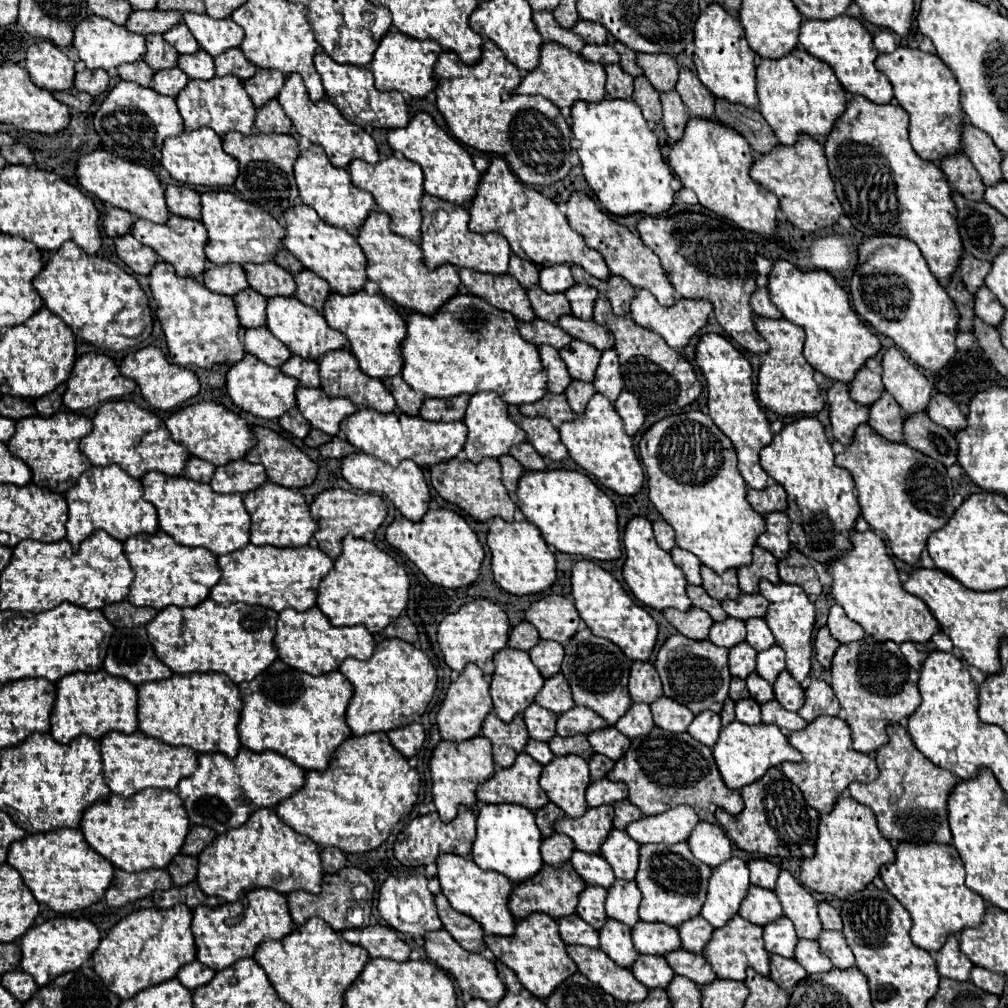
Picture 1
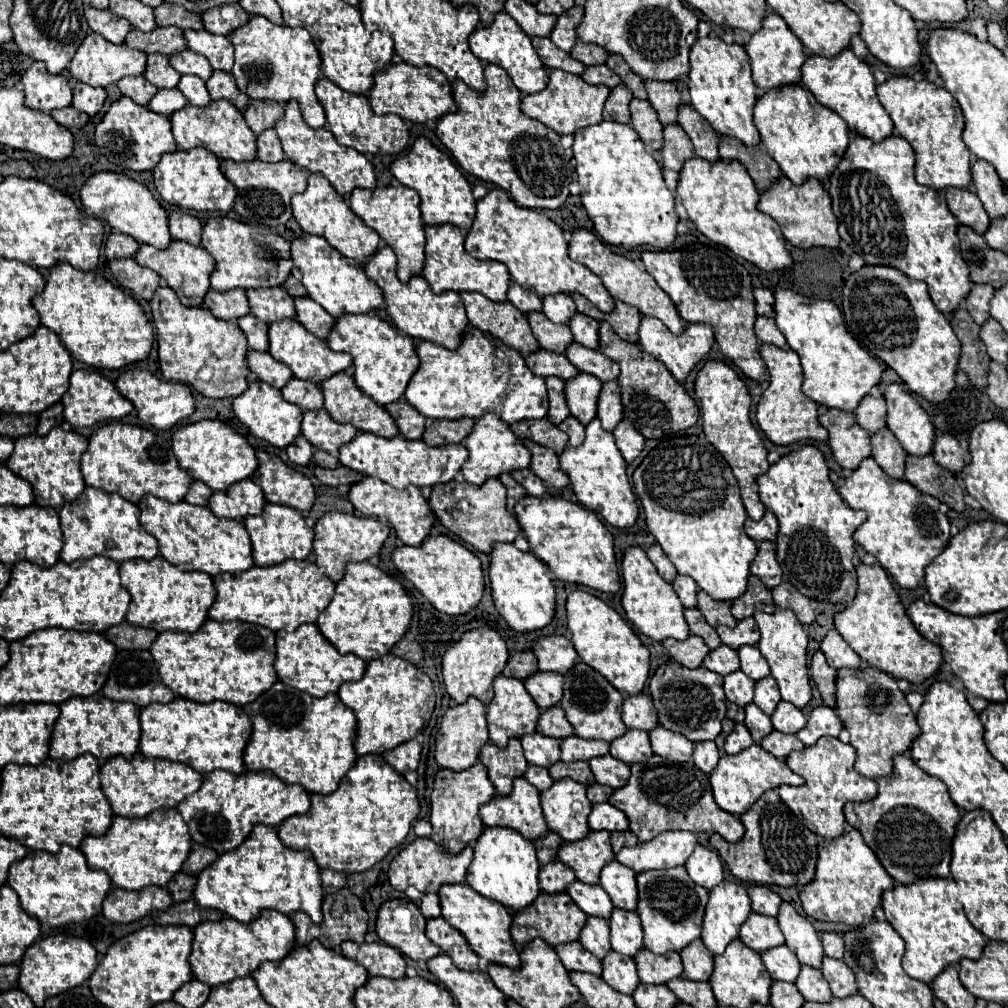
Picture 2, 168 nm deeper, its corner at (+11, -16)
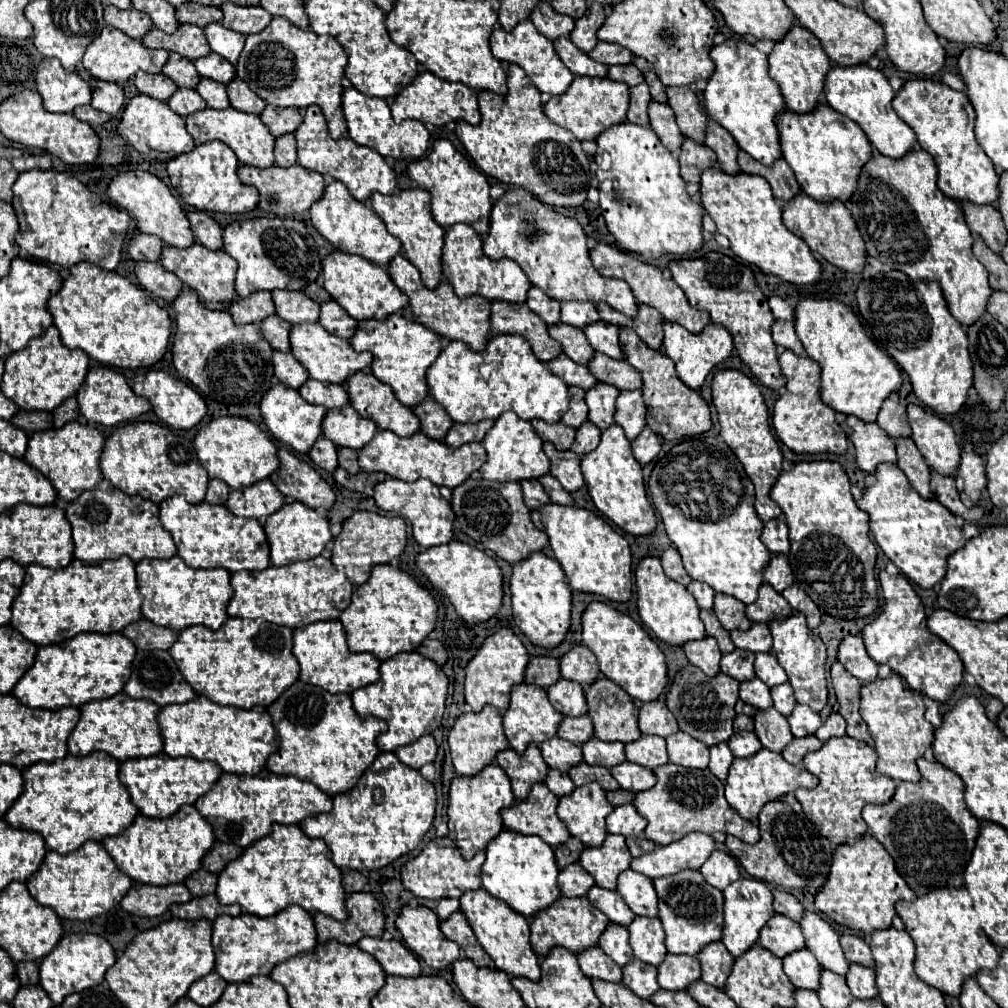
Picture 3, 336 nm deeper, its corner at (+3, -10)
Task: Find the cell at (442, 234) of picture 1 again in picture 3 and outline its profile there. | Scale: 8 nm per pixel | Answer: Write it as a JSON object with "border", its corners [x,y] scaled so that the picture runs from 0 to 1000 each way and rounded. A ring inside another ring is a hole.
{"border":[[[450,222],[448,226],[442,228],[438,264],[440,264],[440,274],[450,284],[454,296],[464,296],[468,292],[474,292],[484,298],[502,298],[510,302],[520,302],[524,296],[522,292],[526,288],[526,280],[520,268],[516,268],[516,264],[512,260],[506,260],[504,256],[486,258],[478,250],[476,234],[464,222]]]}

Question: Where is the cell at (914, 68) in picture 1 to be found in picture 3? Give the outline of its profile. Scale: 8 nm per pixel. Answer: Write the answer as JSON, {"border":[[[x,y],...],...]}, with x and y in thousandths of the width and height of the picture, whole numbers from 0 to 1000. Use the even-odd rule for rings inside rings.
{"border":[[[901,79],[897,87],[887,95],[885,105],[889,113],[909,131],[911,143],[915,149],[919,149],[929,165],[931,165],[931,187],[944,198],[950,200],[964,200],[964,202],[986,202],[992,194],[990,188],[990,173],[986,169],[984,159],[976,153],[972,143],[966,137],[966,107],[956,91],[948,91],[942,85],[927,79]]]}

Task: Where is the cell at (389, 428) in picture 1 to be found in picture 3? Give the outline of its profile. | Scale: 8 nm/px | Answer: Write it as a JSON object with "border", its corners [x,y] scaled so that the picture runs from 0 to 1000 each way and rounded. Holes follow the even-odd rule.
{"border":[[[377,427],[369,435],[369,438],[365,438],[355,448],[355,460],[361,468],[381,468],[389,474],[403,476],[403,478],[413,478],[415,474],[425,474],[433,482],[442,482],[446,486],[450,486],[462,474],[466,474],[466,470],[478,462],[480,454],[482,454],[482,446],[478,440],[472,440],[472,438],[448,446],[440,438],[425,435],[419,429],[415,429],[407,435],[397,435],[385,427]]]}

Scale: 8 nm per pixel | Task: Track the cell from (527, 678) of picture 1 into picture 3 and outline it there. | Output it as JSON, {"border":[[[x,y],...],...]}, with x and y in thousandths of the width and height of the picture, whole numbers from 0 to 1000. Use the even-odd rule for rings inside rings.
{"border":[[[516,679],[508,685],[506,700],[500,708],[500,726],[506,736],[506,742],[512,744],[514,748],[518,748],[524,742],[524,738],[528,738],[528,736],[536,738],[544,732],[550,732],[558,714],[560,714],[560,710],[550,704],[540,683],[534,683],[528,679]]]}

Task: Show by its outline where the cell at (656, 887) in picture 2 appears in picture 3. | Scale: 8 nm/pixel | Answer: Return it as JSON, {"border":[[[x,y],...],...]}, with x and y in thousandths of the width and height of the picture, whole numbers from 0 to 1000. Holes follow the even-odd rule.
{"border":[[[679,863],[671,869],[651,871],[649,881],[655,891],[653,909],[661,925],[661,940],[665,946],[690,948],[700,937],[716,931],[718,889],[708,879],[702,879],[702,875],[698,875],[692,863]]]}

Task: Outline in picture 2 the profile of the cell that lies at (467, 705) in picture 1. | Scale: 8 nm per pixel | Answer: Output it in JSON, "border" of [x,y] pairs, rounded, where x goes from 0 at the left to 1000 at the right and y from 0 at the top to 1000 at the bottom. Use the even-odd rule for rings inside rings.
{"border":[[[466,690],[460,698],[446,700],[442,708],[438,710],[437,724],[433,728],[433,744],[431,752],[435,760],[448,762],[448,764],[462,764],[474,756],[476,742],[484,736],[484,724],[482,724],[482,700]]]}

